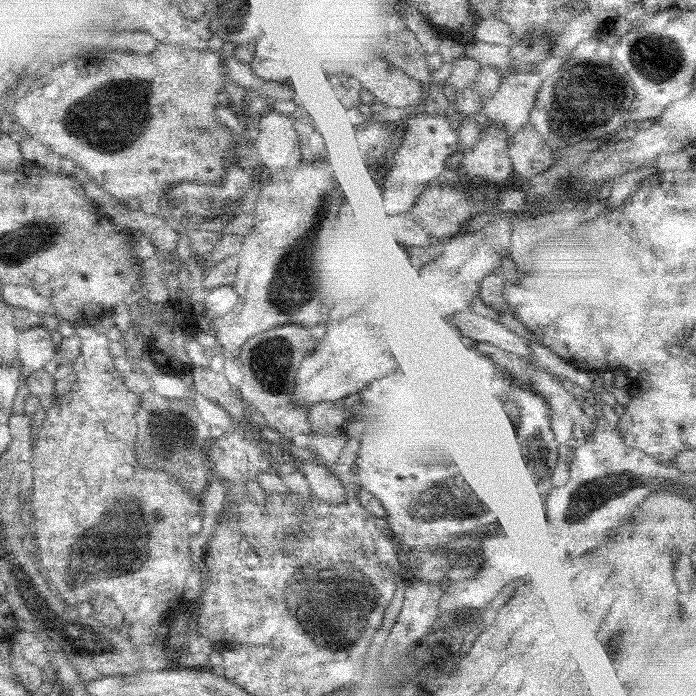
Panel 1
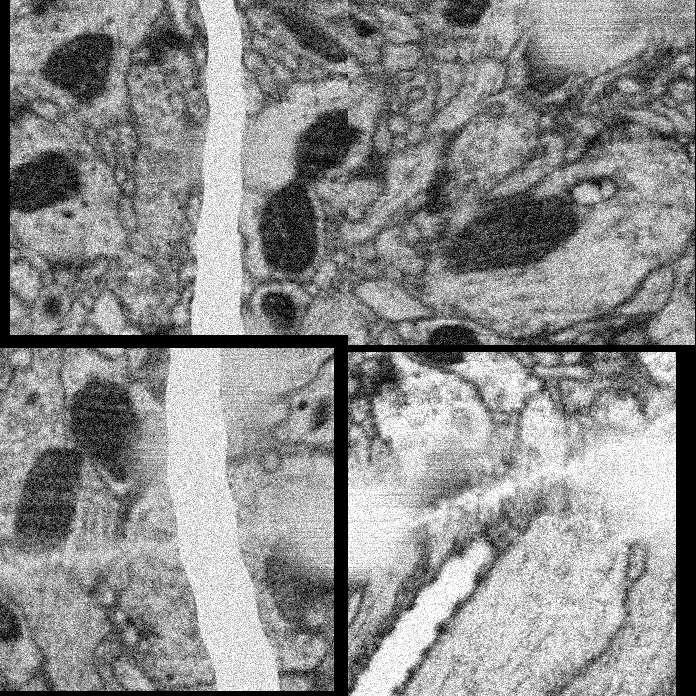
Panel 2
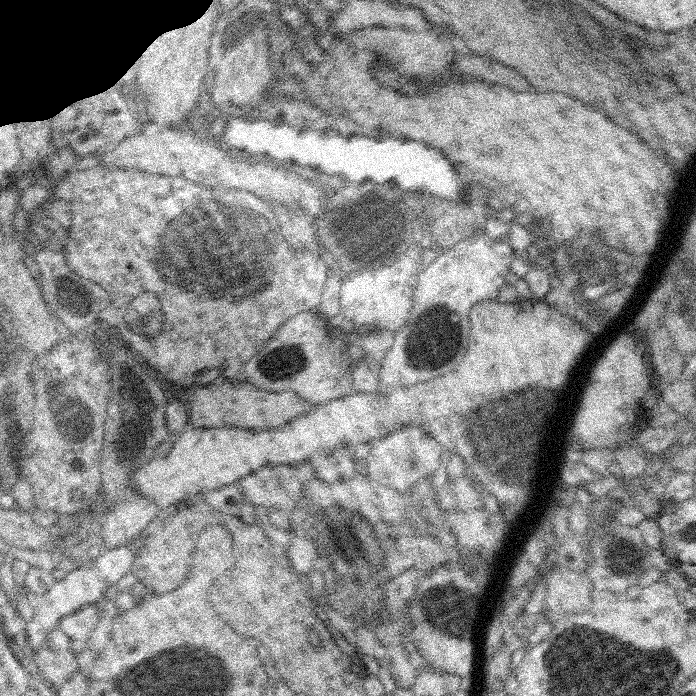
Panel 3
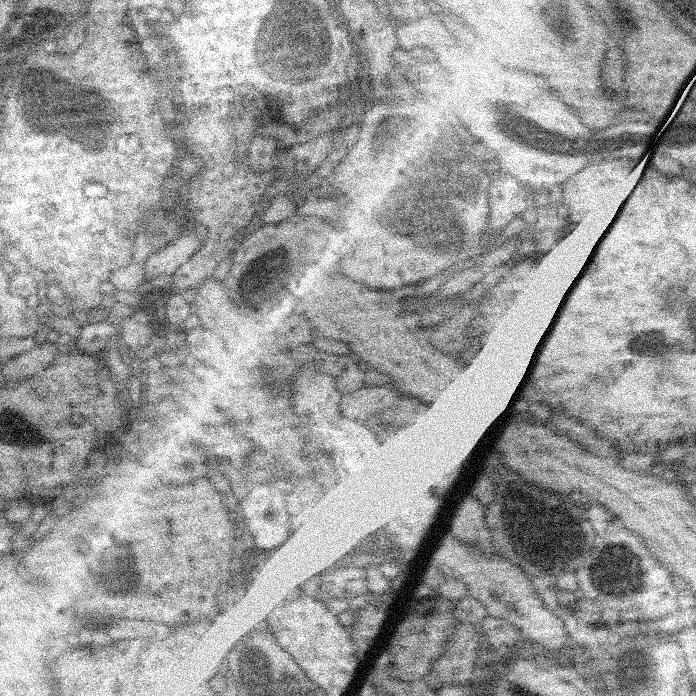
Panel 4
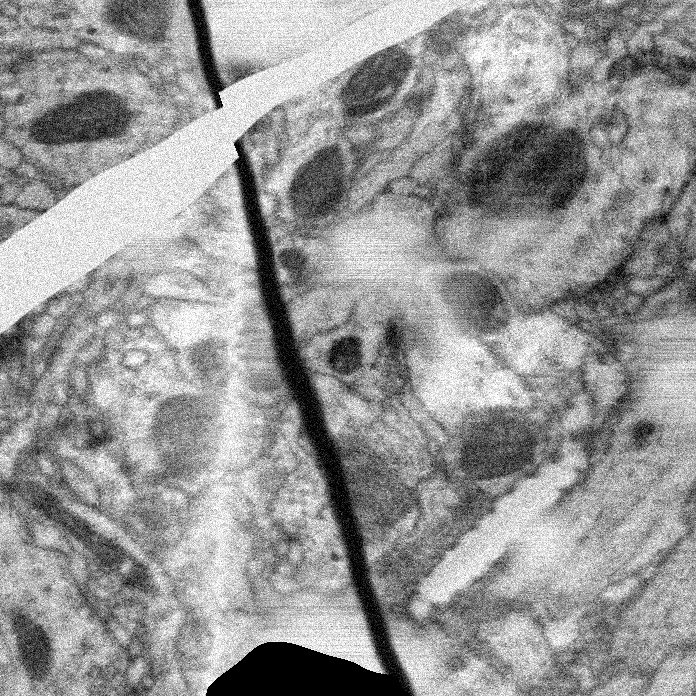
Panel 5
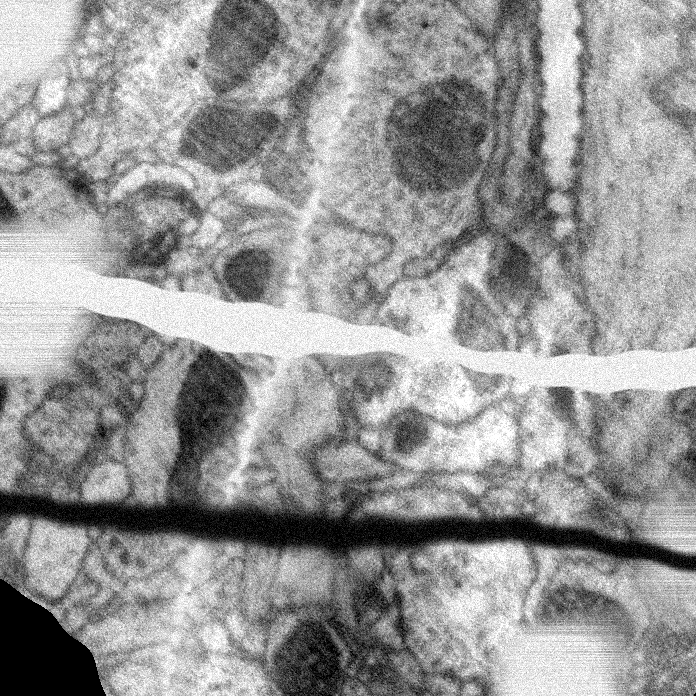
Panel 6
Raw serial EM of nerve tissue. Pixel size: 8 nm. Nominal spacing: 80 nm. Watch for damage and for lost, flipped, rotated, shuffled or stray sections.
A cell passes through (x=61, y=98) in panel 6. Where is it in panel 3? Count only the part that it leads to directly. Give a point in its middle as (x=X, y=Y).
(x=42, y=611)

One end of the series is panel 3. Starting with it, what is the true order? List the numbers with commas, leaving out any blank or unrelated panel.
3, 5, 2, 6, 1, 4

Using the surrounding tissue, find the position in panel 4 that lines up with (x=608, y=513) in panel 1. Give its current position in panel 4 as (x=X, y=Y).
(x=542, y=114)

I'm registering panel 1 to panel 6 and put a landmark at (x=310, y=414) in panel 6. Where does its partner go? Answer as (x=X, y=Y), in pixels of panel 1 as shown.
(x=359, y=361)

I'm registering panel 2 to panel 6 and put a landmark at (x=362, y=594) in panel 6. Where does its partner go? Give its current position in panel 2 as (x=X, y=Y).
(x=551, y=144)

